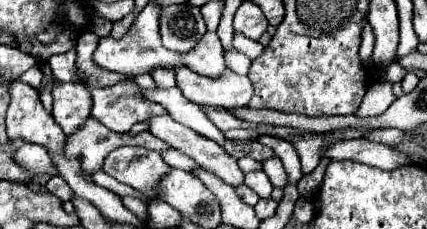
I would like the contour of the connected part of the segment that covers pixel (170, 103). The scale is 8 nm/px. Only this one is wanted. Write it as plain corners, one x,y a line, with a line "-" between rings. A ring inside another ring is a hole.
173,87
173,89
153,89
153,91
143,89
141,93
143,93
145,99
163,105
163,107
167,109
167,113
169,113
175,121
179,121
179,123
191,127
191,129
197,131
199,135
209,137
209,139
213,139
213,141
225,139
225,135
223,135
223,133
207,119
207,115
201,111
201,105
191,103
189,99
185,99
183,93
181,93
177,87

